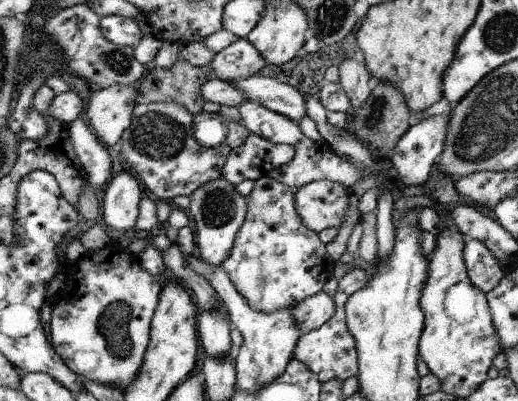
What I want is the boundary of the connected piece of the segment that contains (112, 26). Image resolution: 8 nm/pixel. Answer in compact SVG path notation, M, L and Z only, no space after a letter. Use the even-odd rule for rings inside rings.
M105 16L100 18L100 30L114 45L121 50L134 49L144 37L141 28L131 18L123 16Z

